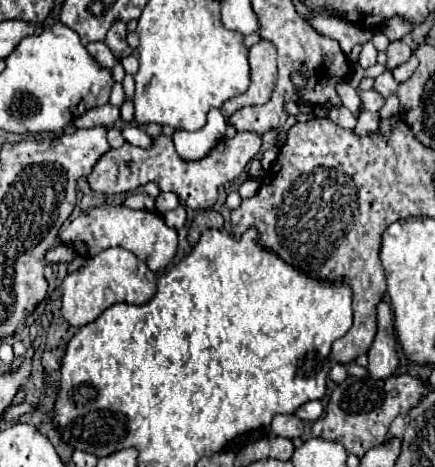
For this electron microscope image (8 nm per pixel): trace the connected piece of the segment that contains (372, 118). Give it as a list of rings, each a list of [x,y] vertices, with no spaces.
[[[364,110],[358,120],[355,128],[353,129],[354,133],[358,136],[366,136],[370,133],[373,133],[378,129],[380,123],[380,117],[378,112],[373,113]]]

